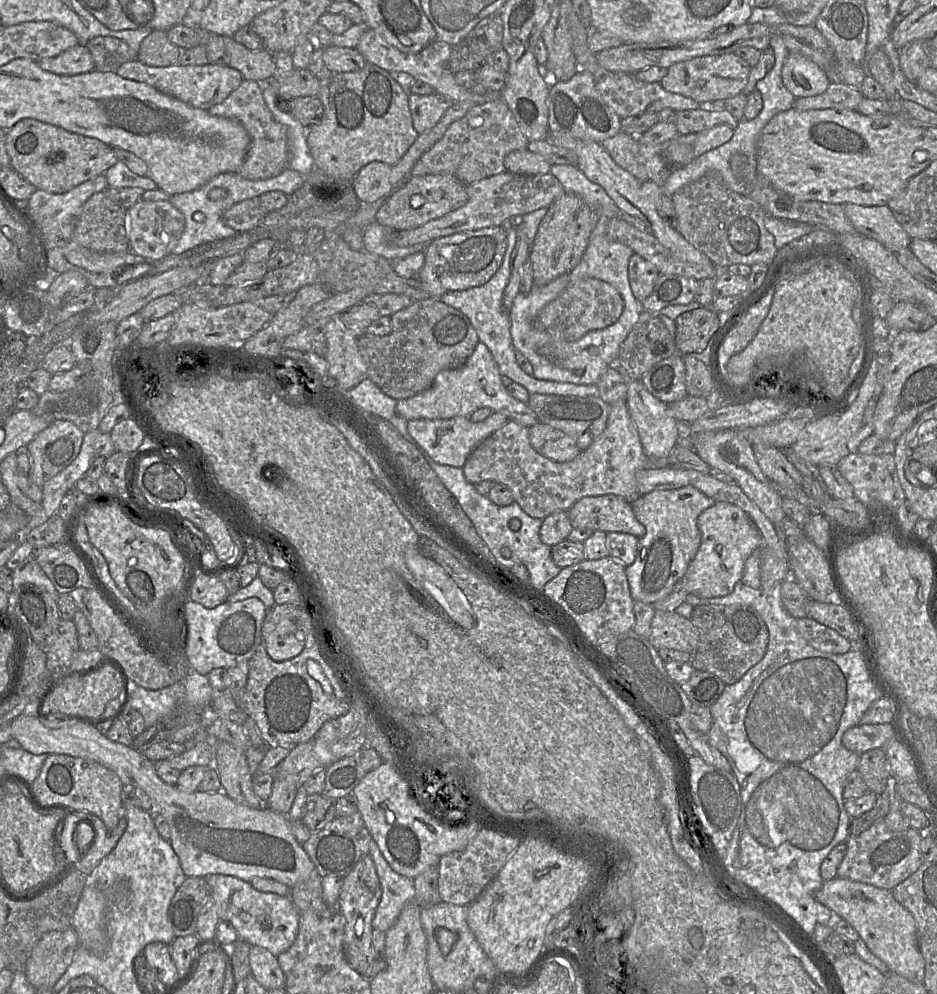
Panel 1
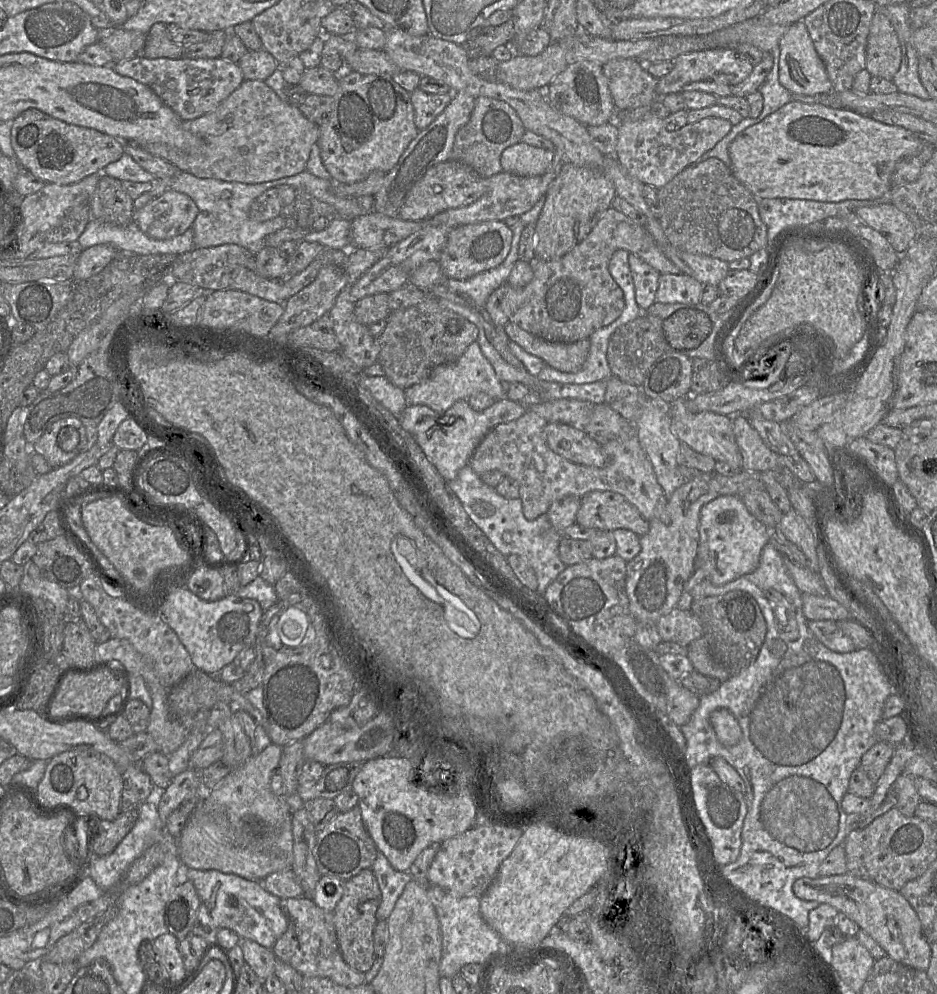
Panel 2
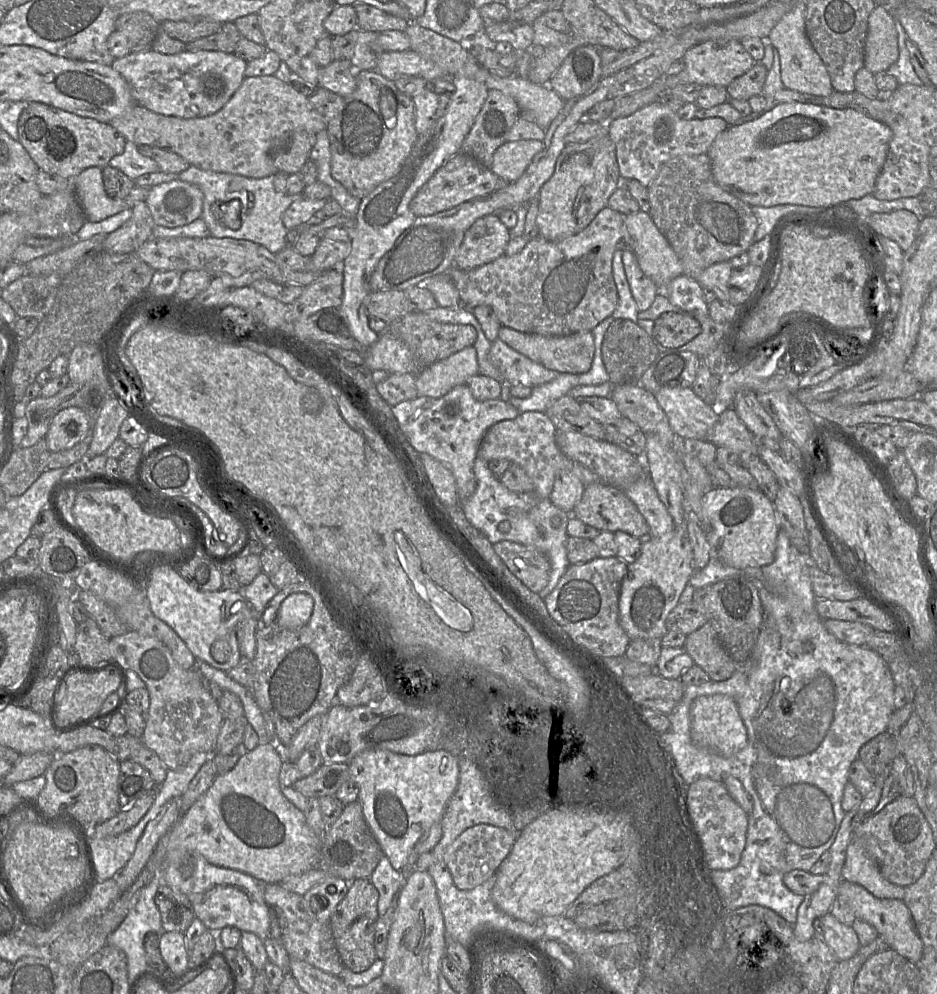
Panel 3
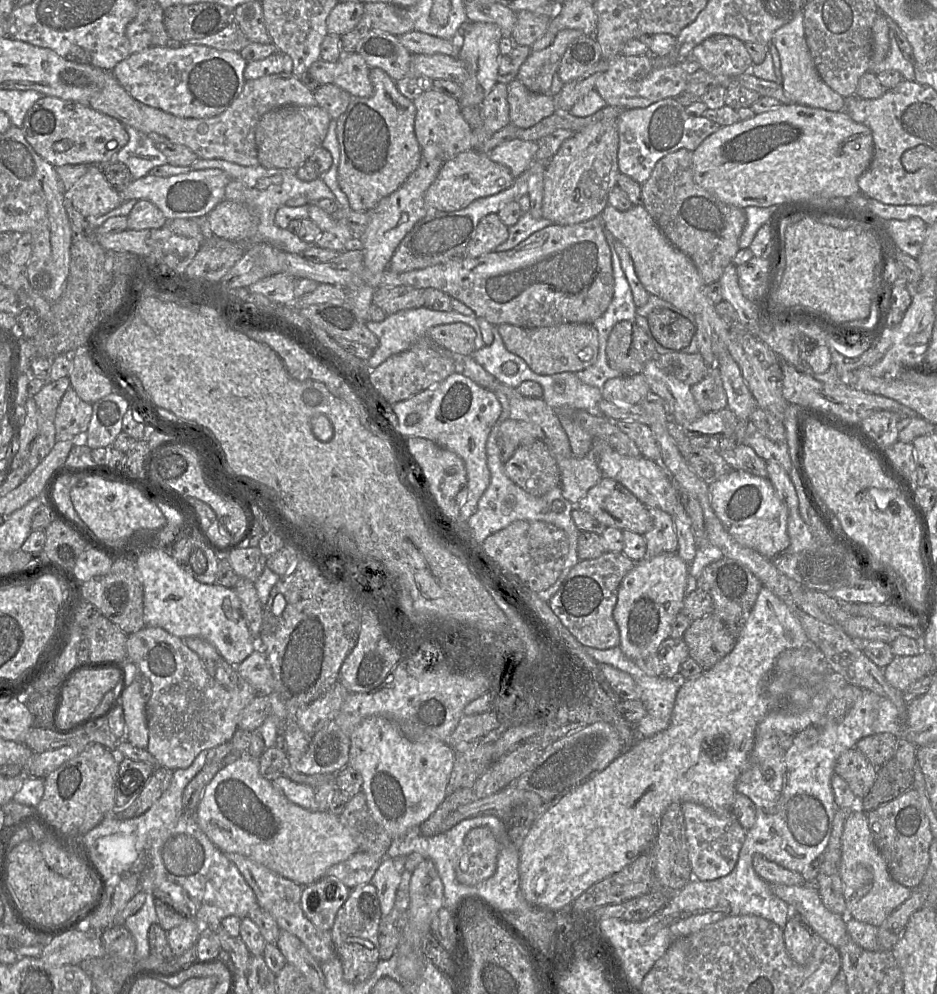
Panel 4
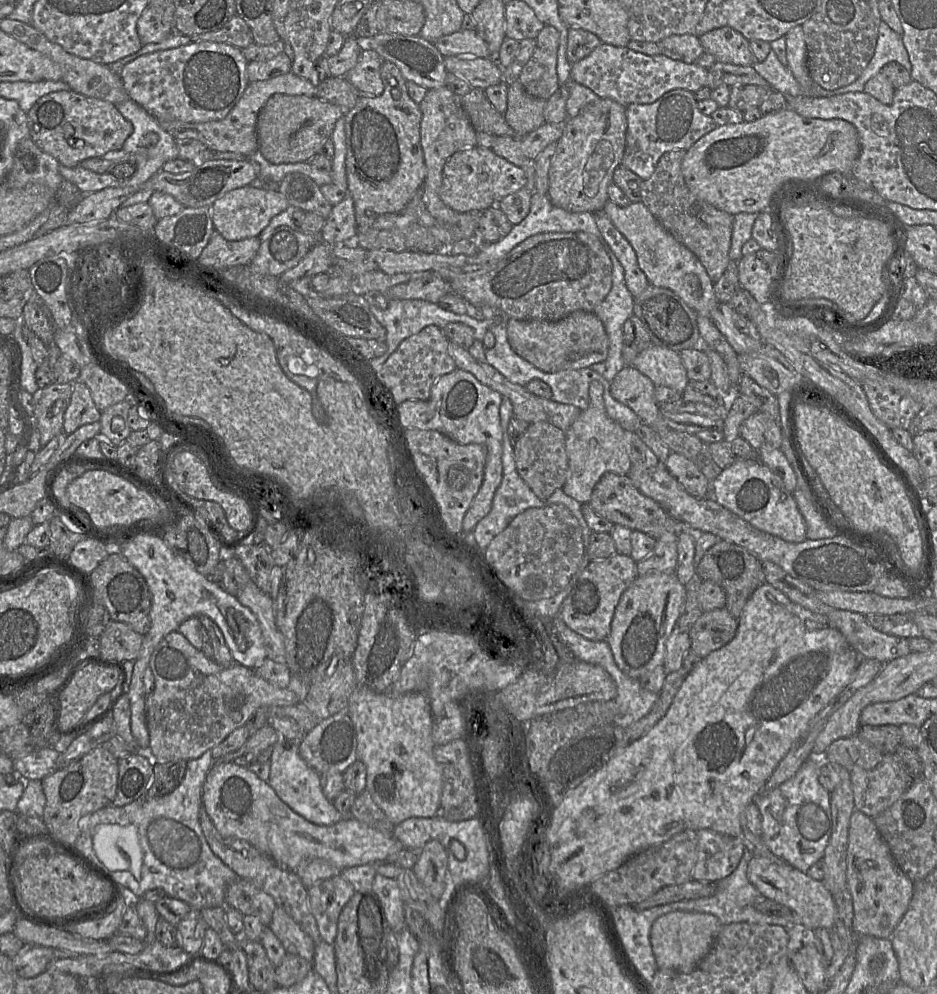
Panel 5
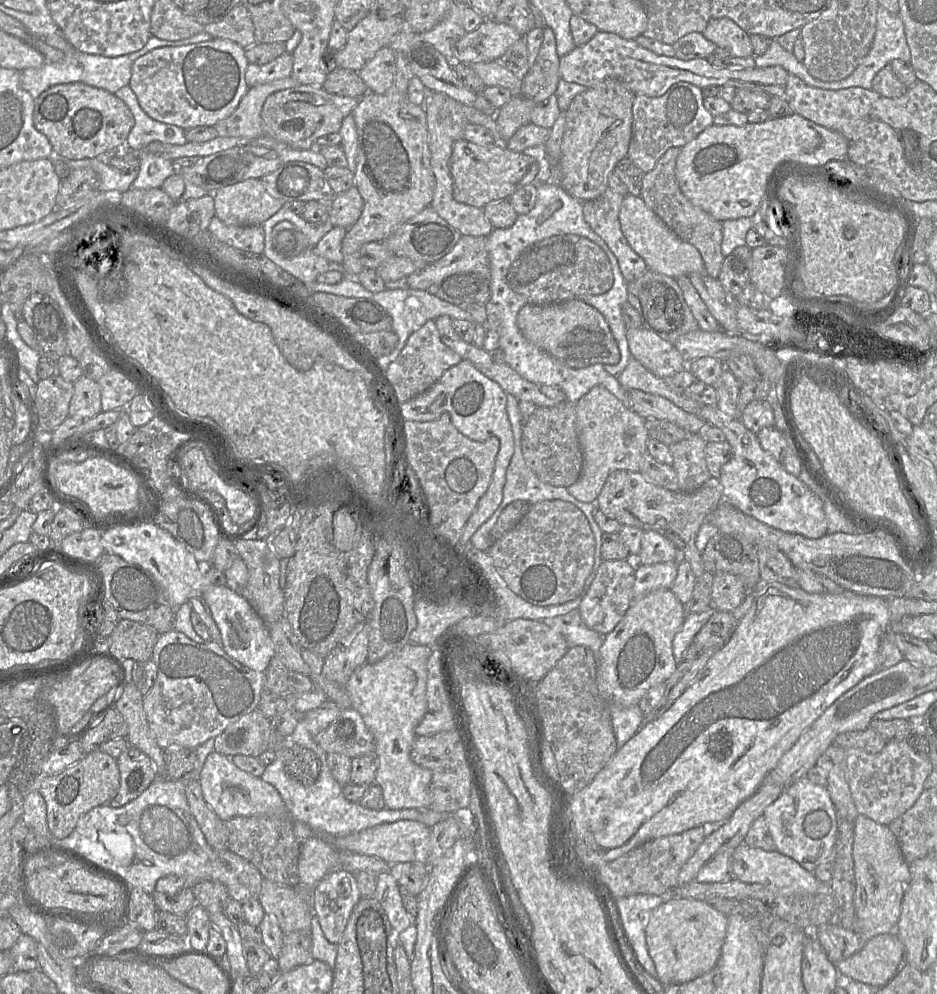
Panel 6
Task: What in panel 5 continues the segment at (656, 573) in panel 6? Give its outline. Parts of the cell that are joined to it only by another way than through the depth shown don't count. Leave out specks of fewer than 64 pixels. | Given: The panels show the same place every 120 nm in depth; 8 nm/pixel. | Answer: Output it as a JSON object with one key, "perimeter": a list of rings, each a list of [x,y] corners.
{"perimeter":[[[664,533],[656,539],[653,551],[643,560],[636,562],[637,576],[652,572],[675,573],[678,553],[678,536]]]}

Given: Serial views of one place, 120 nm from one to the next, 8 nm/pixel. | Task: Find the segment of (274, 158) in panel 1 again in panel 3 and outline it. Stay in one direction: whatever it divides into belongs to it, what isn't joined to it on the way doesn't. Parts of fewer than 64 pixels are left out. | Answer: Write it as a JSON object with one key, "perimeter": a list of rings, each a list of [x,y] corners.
{"perimeter":[[[275,75],[245,77],[224,107],[206,117],[166,116],[134,103],[109,123],[137,146],[149,145],[173,151],[191,166],[203,170],[256,179],[278,172],[271,155],[285,148],[295,132],[317,134],[327,125],[308,97]]]}

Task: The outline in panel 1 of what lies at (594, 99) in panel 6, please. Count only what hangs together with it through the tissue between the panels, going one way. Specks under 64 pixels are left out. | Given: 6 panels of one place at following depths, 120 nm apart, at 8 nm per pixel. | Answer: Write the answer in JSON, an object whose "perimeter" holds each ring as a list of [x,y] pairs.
{"perimeter":[[[565,192],[548,207],[540,222],[529,256],[534,285],[546,285],[571,272],[579,264],[596,222],[596,211],[590,208],[579,196],[572,193]]]}

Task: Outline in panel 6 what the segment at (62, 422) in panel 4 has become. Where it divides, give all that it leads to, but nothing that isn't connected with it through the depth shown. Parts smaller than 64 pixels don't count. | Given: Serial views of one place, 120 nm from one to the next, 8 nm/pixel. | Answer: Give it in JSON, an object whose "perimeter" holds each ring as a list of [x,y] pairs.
{"perimeter":[[[82,375],[73,383],[69,416],[88,420],[101,411],[101,390],[98,382]]]}

